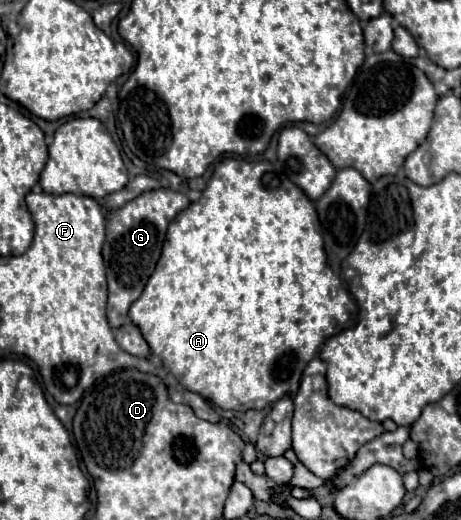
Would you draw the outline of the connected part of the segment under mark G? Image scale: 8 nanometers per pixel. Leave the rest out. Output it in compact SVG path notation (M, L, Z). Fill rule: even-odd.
M156 189L142 193L106 217L106 243L102 255L108 277L108 323L112 327L120 327L126 321L130 305L140 297L156 267L168 223L188 205L190 201L184 193L172 189Z

